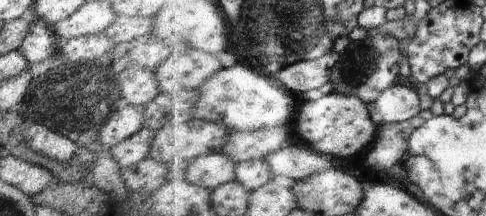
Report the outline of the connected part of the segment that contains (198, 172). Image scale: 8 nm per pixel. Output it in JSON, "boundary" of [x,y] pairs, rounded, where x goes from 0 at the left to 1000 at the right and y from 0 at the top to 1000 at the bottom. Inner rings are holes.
{"boundary":[[[459,704],[414,722],[395,755],[399,764],[391,764],[387,782],[370,782],[370,801],[379,792],[379,819],[401,856],[444,875],[490,829],[492,755],[477,745],[477,727],[465,727]]]}

